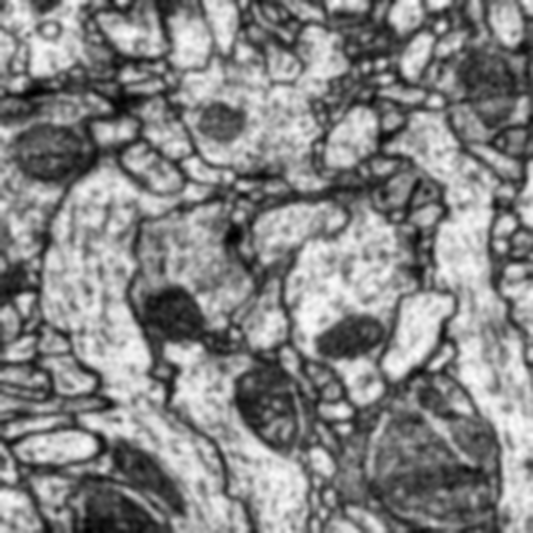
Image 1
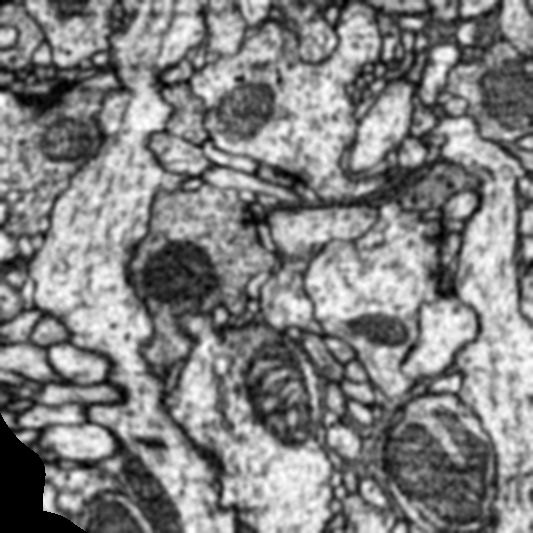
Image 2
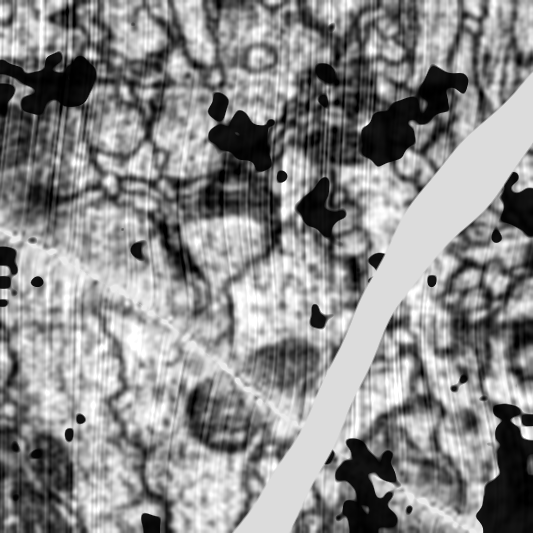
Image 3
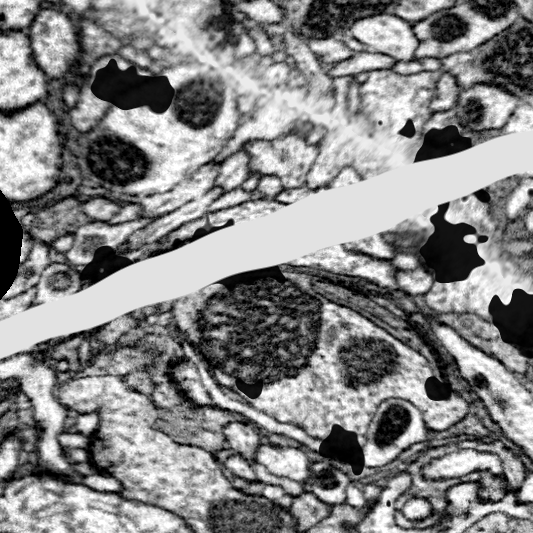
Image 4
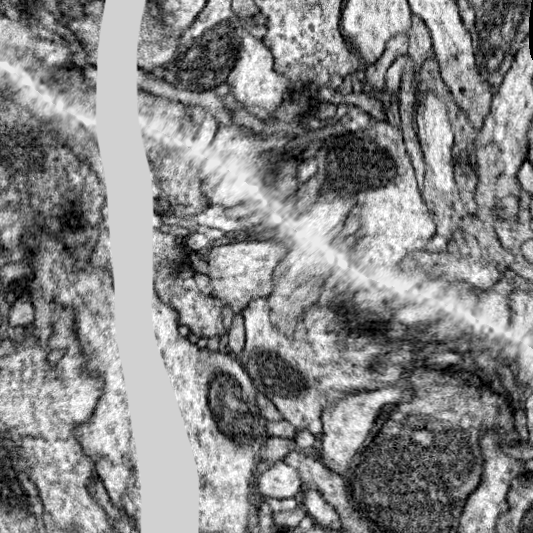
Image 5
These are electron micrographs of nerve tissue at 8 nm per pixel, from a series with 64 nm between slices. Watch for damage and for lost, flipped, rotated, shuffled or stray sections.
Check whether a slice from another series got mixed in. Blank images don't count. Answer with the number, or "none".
4

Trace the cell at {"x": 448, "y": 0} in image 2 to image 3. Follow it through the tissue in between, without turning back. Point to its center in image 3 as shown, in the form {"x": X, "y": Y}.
{"x": 372, "y": 48}

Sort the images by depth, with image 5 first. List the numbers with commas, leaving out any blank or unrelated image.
5, 3, 1, 2

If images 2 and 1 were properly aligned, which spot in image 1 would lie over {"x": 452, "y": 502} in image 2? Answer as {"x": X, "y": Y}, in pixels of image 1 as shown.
{"x": 458, "y": 500}

